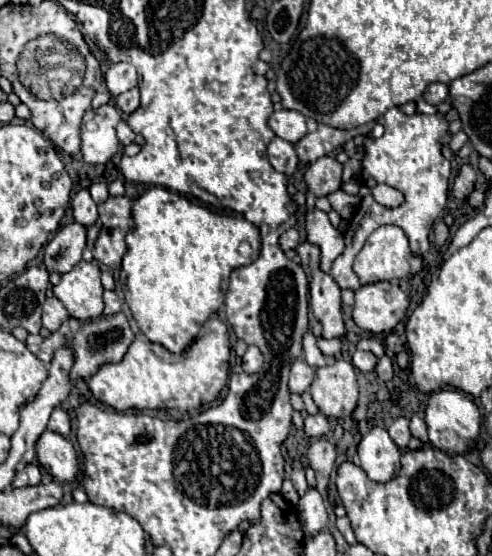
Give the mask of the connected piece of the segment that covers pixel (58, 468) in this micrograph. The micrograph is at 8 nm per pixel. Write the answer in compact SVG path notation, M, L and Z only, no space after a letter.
M44 430L36 442L36 456L40 466L60 482L70 482L76 478L78 460L74 446L56 432Z

